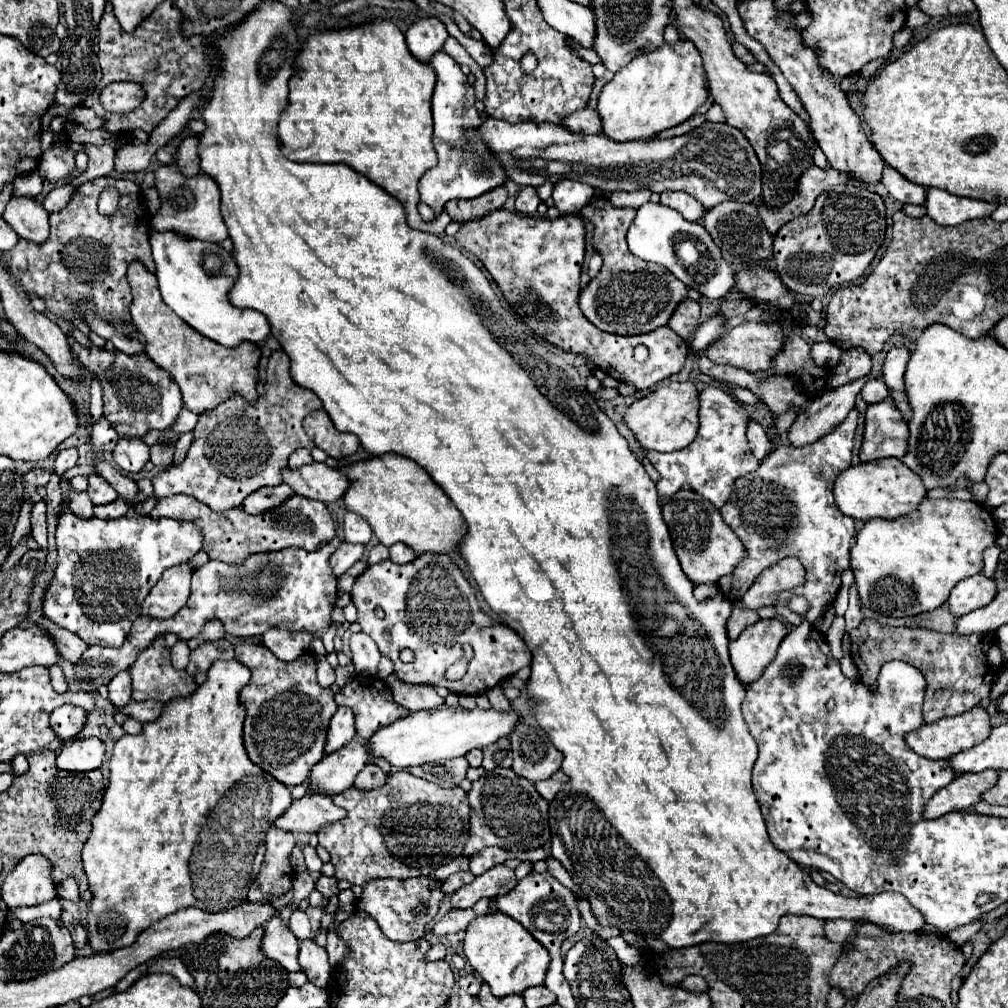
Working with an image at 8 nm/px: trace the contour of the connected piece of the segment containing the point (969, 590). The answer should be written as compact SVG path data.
M976 574L956 584L946 606L954 616L964 616L976 608L986 606L996 596L996 582L984 574Z

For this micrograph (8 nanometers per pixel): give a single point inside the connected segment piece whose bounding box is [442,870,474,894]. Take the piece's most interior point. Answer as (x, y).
(452, 883)

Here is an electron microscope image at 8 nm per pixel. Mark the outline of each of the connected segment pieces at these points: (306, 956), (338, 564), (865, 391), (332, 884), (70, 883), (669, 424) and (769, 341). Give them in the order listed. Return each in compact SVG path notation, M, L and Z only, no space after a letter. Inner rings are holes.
M314 940L300 942L300 968L314 986L326 988L332 978L332 968L328 964L328 954Z
M342 542L340 548L330 556L330 568L336 576L342 576L354 562L358 562L364 554L364 546L352 546L348 542Z
M868 380L866 386L862 388L860 396L862 396L868 404L872 404L872 402L880 402L880 400L888 398L888 388L886 388L884 380Z
M320 874L318 882L316 882L316 890L318 890L318 892L322 892L326 898L330 898L330 896L338 894L336 878L334 878L334 876L324 876L324 874Z
M68 878L58 884L57 894L61 899L73 902L78 902L80 900L78 885L73 878Z
M670 382L654 388L644 398L638 398L624 414L628 428L636 434L644 450L680 450L688 446L698 434L700 392L694 382Z
M746 322L736 326L730 334L714 342L706 356L716 364L730 364L734 368L744 368L748 372L760 372L771 368L771 359L778 354L782 346L782 334L768 330L768 328L782 328L778 322Z

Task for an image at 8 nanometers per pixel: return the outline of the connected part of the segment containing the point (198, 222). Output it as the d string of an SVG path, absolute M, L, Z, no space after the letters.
M168 164L168 166L160 166L156 170L156 188L160 192L162 206L160 206L158 214L154 216L152 224L166 224L166 230L176 230L184 236L200 238L200 240L208 240L208 242L222 242L224 238L228 238L228 228L220 214L220 188L214 178L210 178L208 174L198 174L198 176L188 178L180 172L180 168L176 164Z

